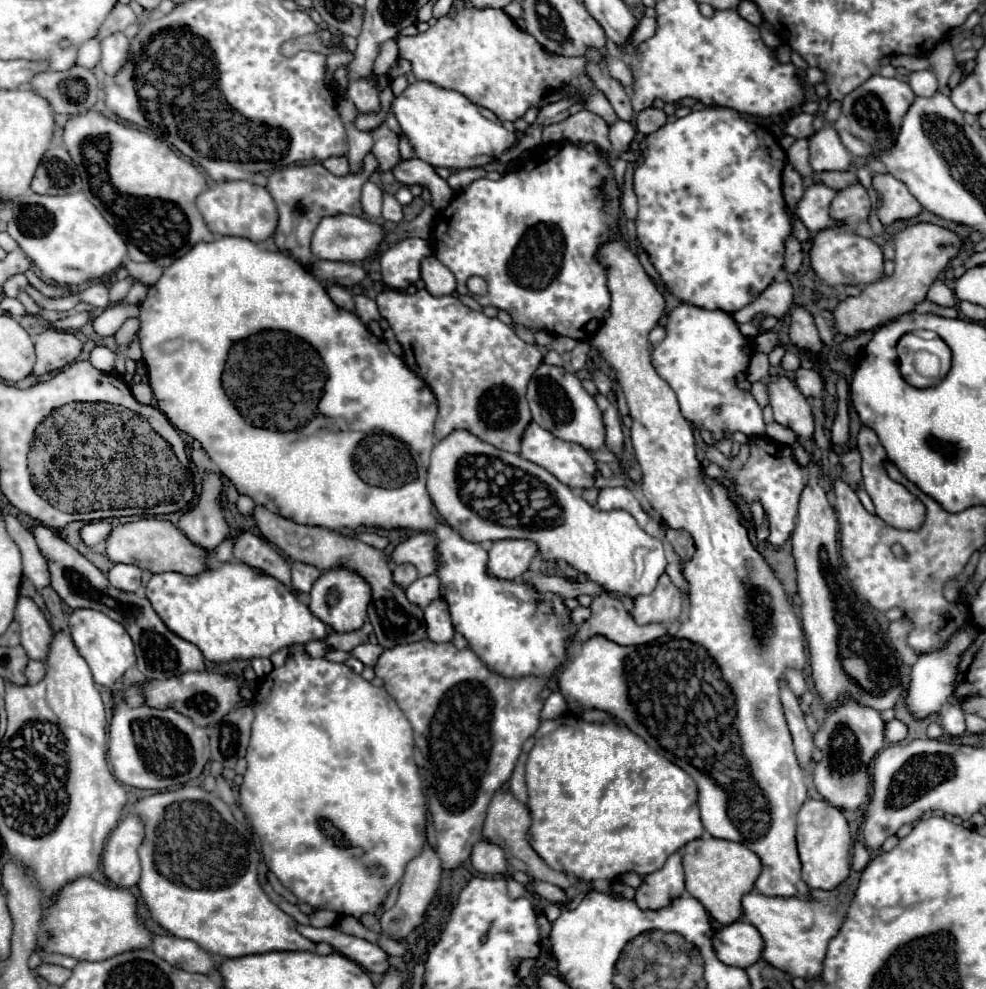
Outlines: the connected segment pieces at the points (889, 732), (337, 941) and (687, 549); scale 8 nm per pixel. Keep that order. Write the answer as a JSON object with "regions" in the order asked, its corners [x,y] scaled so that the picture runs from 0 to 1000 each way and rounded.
{"regions":[[[[906,727],[898,733],[898,747],[902,747],[904,751],[914,751],[920,745],[920,733],[912,727]]],[[[301,935],[301,941],[311,947],[317,953],[334,953],[340,962],[344,962],[346,966],[362,972],[364,976],[368,976],[372,982],[378,984],[390,984],[395,974],[392,974],[392,964],[380,956],[374,953],[370,949],[364,947],[356,947],[356,945],[348,945],[344,939],[340,937],[328,937],[328,939],[319,939],[319,937],[309,937],[309,935]]],[[[676,535],[676,537],[674,537],[674,547],[681,547],[683,555],[689,559],[691,565],[701,563],[703,557],[705,557],[703,545],[701,545],[699,539],[695,539],[695,537],[681,537],[681,535]]]]}

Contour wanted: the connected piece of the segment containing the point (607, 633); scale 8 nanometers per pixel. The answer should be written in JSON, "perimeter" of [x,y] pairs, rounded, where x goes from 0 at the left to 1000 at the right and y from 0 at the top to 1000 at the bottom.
{"perimeter":[[[616,600],[603,602],[597,616],[599,624],[579,644],[579,648],[583,650],[593,650],[597,644],[612,642],[626,652],[652,652],[676,640],[674,634],[666,630],[652,634],[646,632],[632,608],[628,608],[626,604],[618,604]]]}

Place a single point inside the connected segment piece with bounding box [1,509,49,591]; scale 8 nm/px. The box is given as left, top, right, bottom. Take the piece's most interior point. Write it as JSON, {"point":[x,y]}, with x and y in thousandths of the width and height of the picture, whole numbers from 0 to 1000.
{"point":[35,575]}

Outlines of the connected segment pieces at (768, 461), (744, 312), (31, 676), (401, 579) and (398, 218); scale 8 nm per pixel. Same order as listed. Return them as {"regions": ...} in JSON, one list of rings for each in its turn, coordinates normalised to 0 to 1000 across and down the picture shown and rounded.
{"regions":[[[[762,442],[758,450],[752,450],[749,460],[743,466],[731,460],[723,450],[717,450],[715,458],[721,468],[727,468],[737,476],[737,482],[745,488],[749,503],[754,503],[758,509],[764,507],[774,509],[774,515],[780,519],[782,525],[782,541],[778,547],[782,551],[794,551],[802,541],[802,537],[806,535],[808,511],[810,511],[812,494],[816,492],[814,474],[804,466],[802,454],[794,448],[776,442]]],[[[784,284],[762,308],[744,316],[744,323],[748,327],[754,326],[754,322],[765,321],[767,314],[792,323],[800,314],[804,306],[804,290],[800,284]]],[[[29,668],[25,674],[25,693],[35,693],[38,689],[42,689],[42,685],[46,685],[46,670],[42,668]]],[[[399,571],[399,589],[401,592],[407,592],[409,596],[413,592],[417,592],[425,581],[423,581],[423,575],[419,571]]],[[[388,195],[388,221],[397,223],[397,225],[407,225],[409,223],[409,211],[403,205],[403,201],[399,197]]]]}

